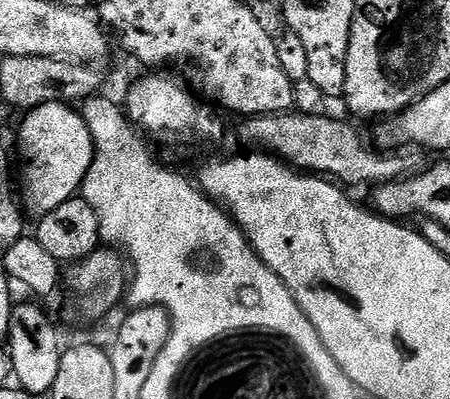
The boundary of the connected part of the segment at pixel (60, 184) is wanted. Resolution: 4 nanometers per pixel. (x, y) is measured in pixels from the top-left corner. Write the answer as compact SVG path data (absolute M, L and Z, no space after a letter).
M64 102L54 104L43 104L31 109L20 128L20 144L24 147L24 156L28 159L28 196L36 204L42 206L44 212L54 210L62 206L62 202L73 199L83 189L84 179L94 162L96 147L92 141L90 130L86 126L83 115L76 112L75 107Z

